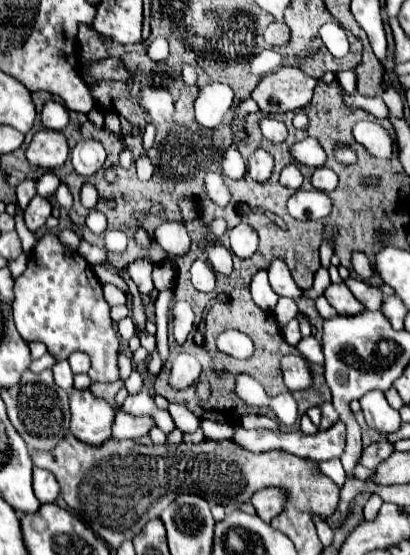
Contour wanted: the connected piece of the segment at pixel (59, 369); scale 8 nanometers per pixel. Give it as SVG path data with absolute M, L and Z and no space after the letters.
M58 361L54 367L54 381L58 387L62 387L64 391L70 391L74 385L74 373L68 365L68 361Z

